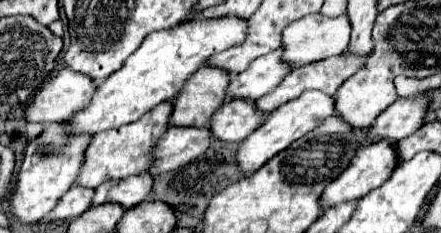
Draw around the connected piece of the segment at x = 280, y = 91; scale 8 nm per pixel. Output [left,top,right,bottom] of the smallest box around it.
[257,53,371,113]

